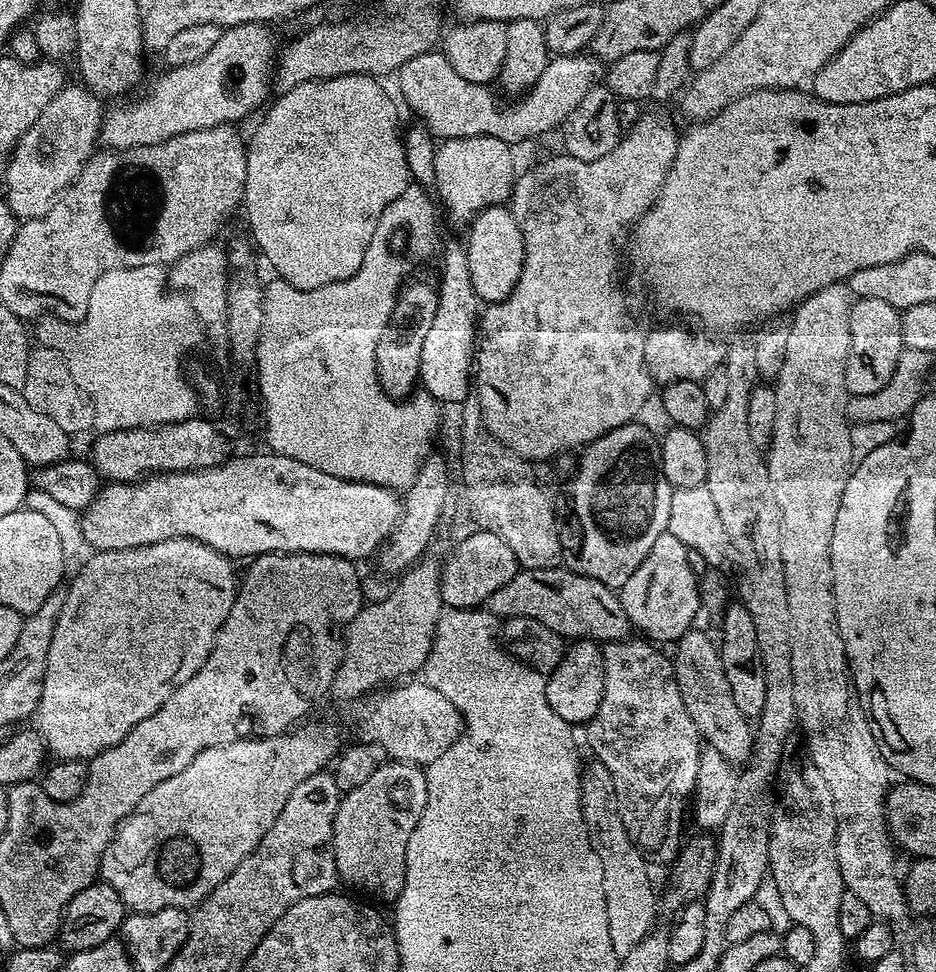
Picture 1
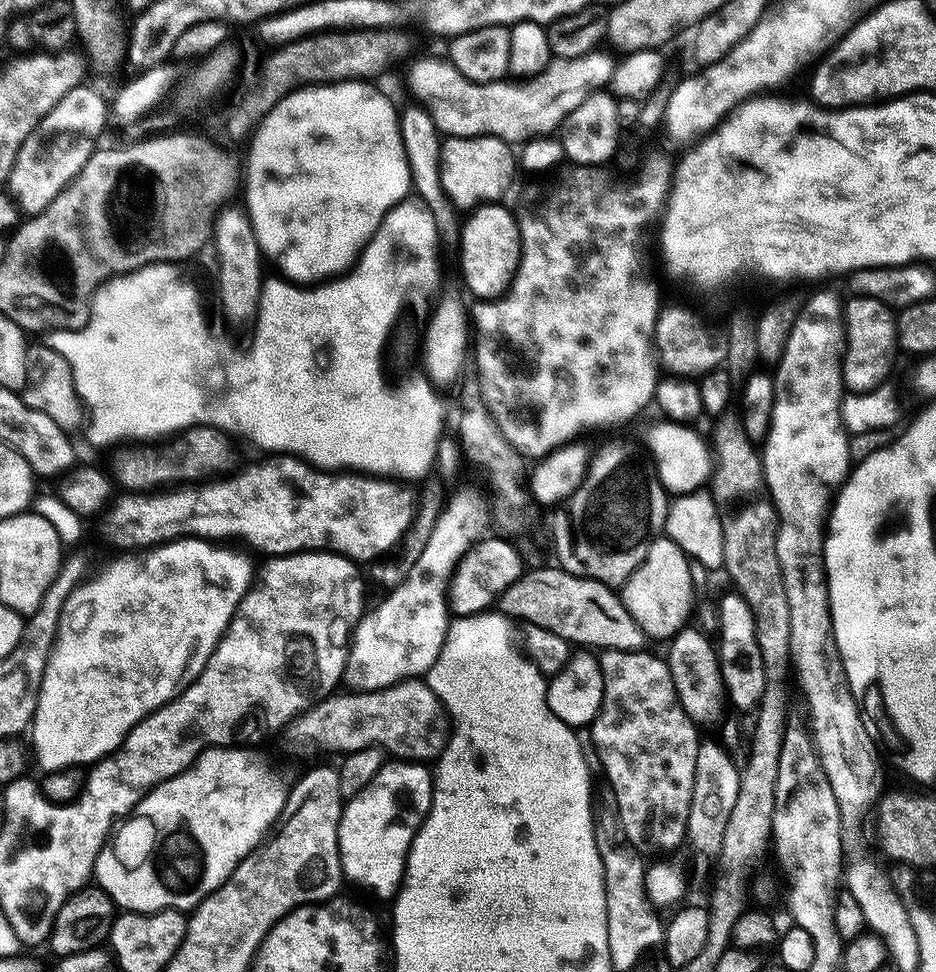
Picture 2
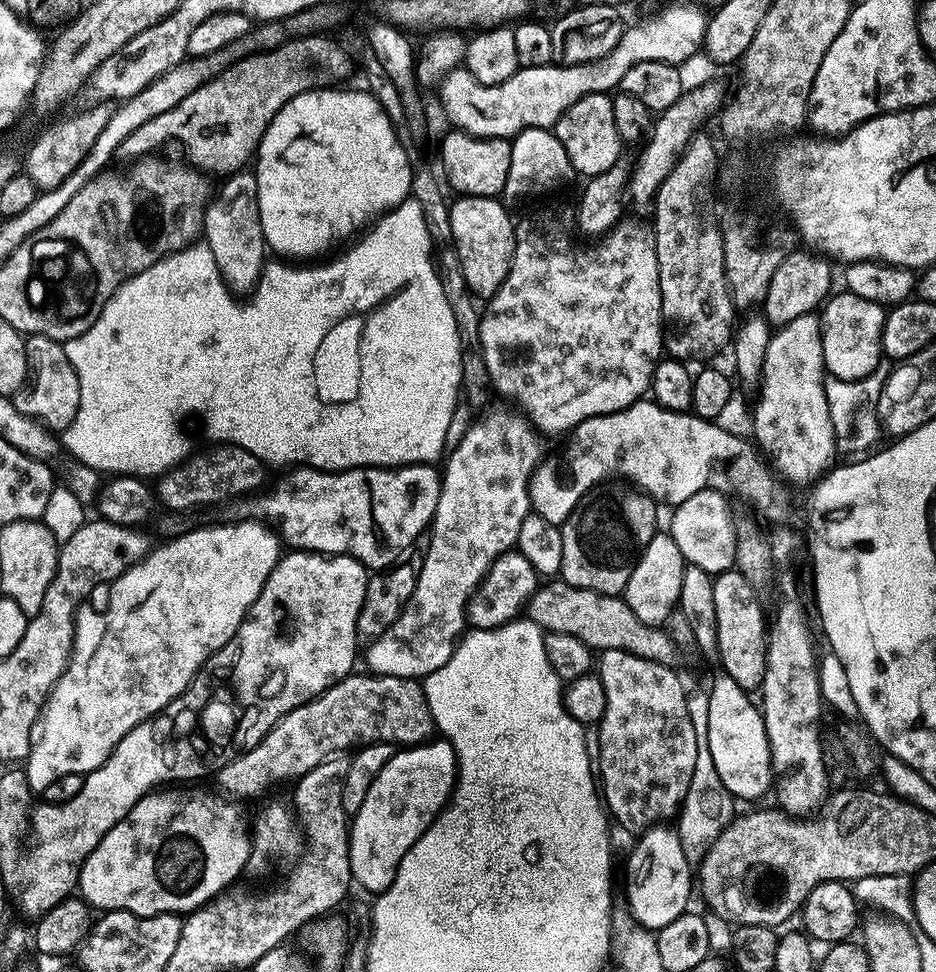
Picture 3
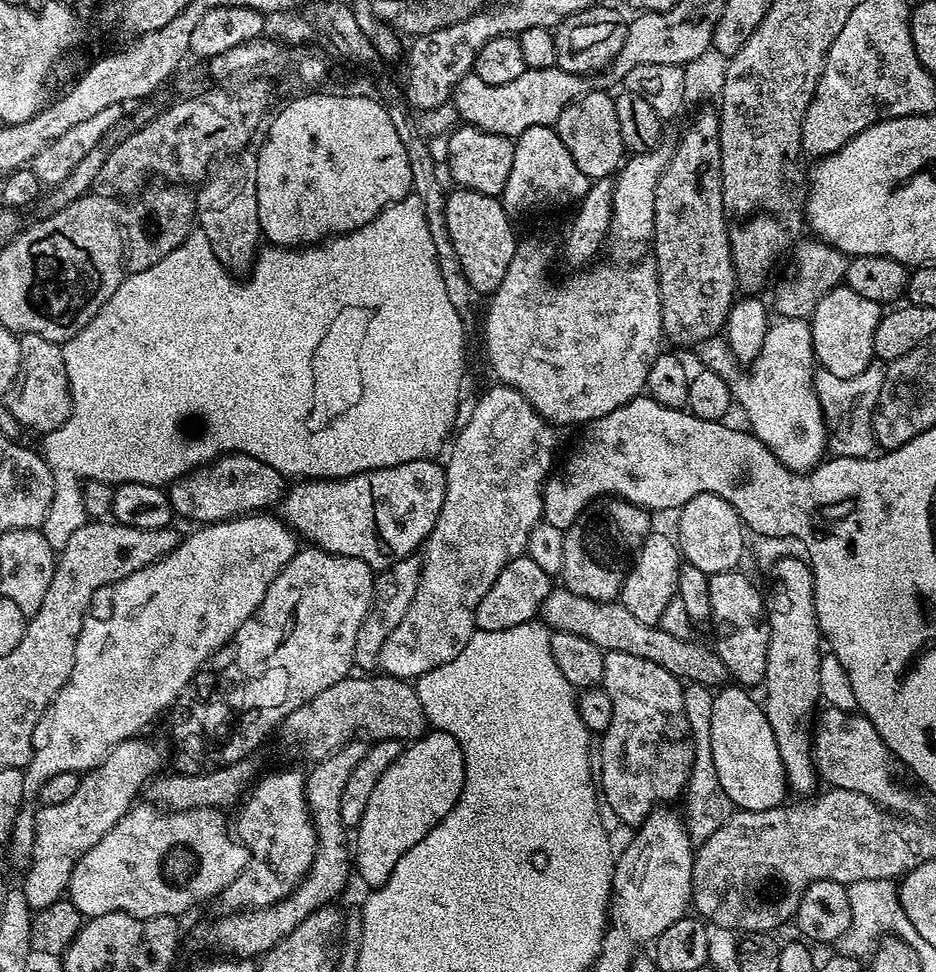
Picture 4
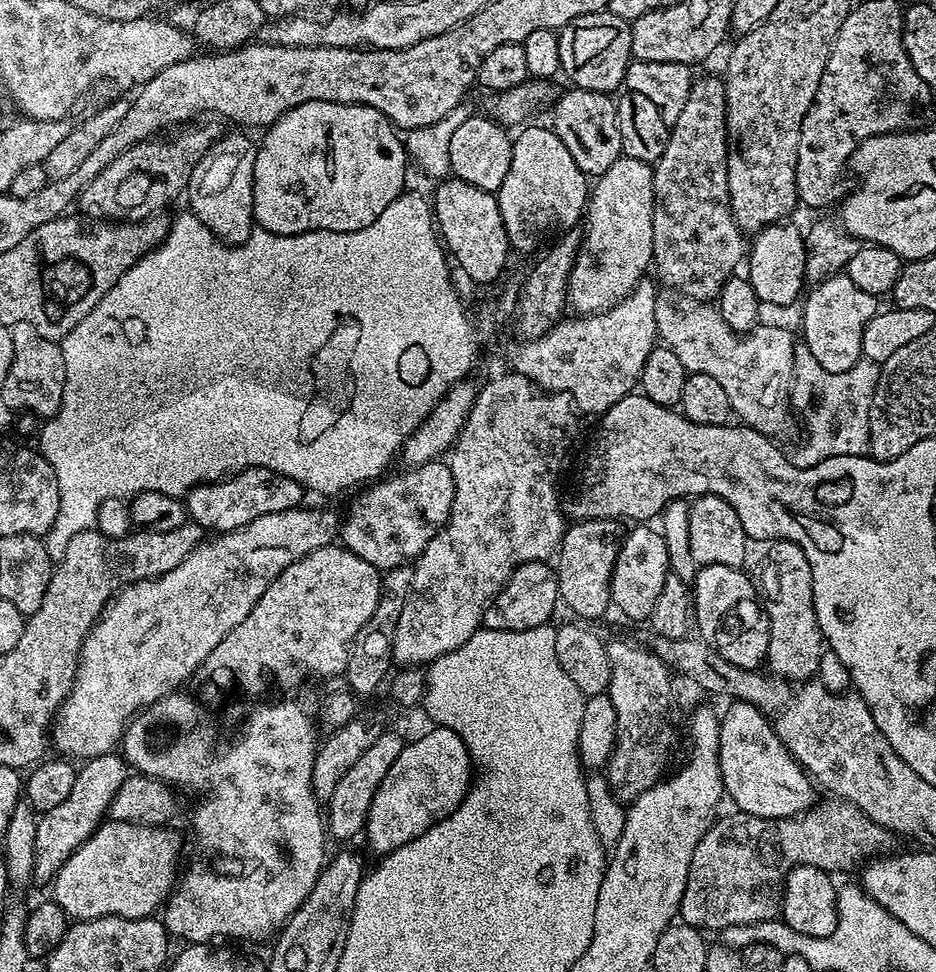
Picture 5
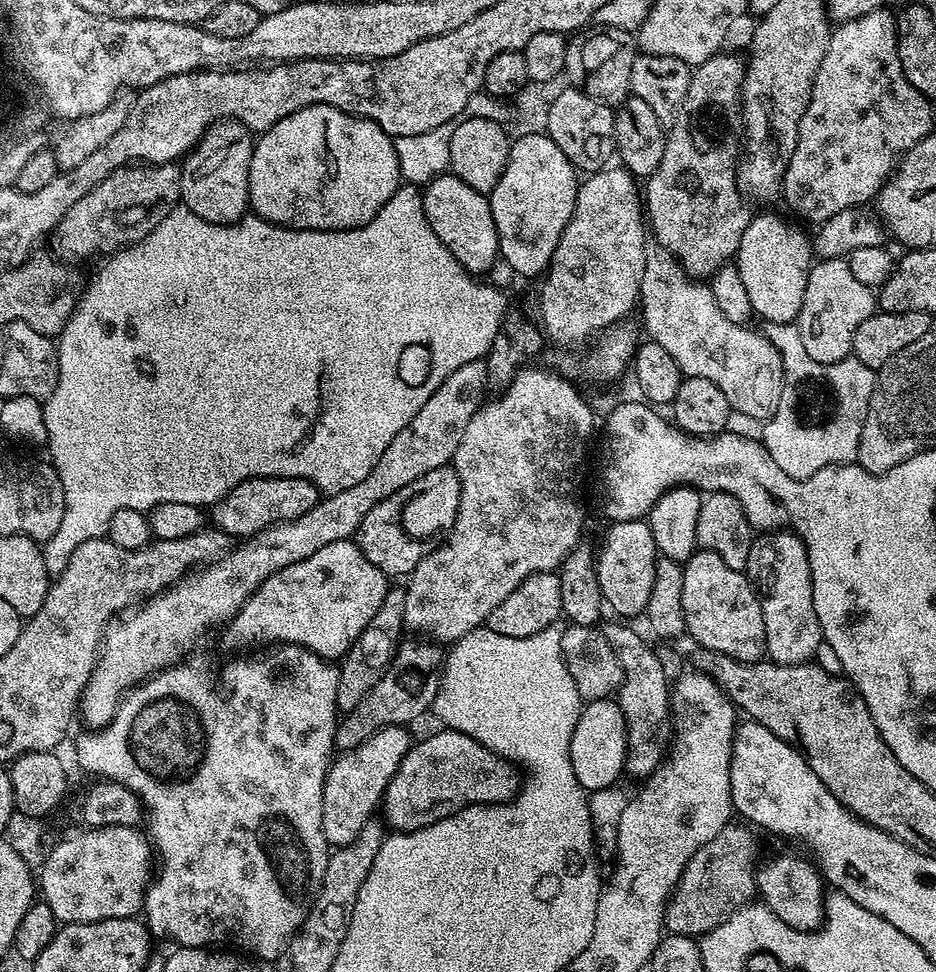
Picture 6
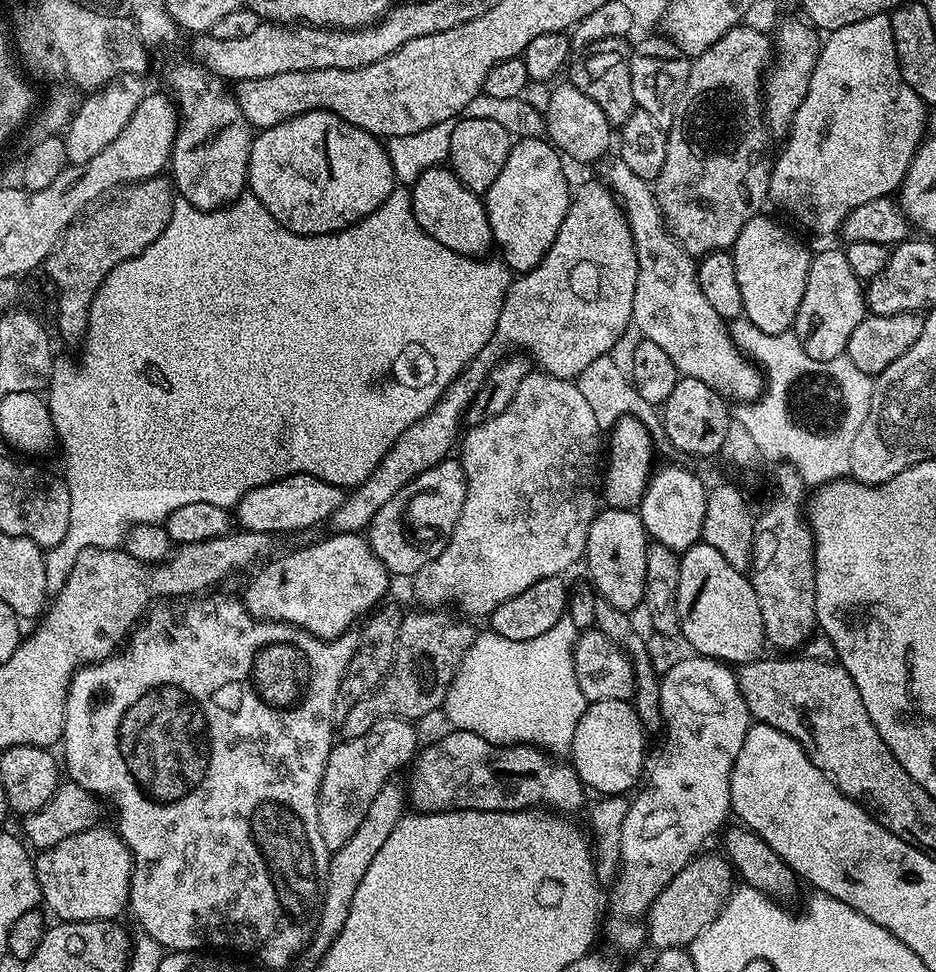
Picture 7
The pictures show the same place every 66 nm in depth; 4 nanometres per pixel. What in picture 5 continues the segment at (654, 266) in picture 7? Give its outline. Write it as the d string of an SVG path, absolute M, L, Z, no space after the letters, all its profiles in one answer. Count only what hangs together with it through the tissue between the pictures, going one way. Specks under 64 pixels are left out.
M664 302L656 305L656 334L662 341L663 347L672 348L674 354L682 361L682 366L690 374L710 374L718 383L726 389L730 397L730 406L737 417L741 416L747 427L763 432L765 436L779 437L779 432L788 428L788 416L790 417L789 389L786 381L791 377L794 366L794 354L796 344L792 336L784 328L775 328L774 325L765 323L755 330L739 336L722 318L719 307L708 302L696 302L691 306L684 306L681 312L676 312L672 304Z

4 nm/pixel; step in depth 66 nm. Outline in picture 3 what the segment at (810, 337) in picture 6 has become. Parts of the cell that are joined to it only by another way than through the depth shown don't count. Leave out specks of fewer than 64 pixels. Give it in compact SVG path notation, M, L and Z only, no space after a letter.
M840 290L829 295L822 308L822 354L829 377L838 380L861 380L881 367L882 330L884 329L885 305L858 298L858 294Z

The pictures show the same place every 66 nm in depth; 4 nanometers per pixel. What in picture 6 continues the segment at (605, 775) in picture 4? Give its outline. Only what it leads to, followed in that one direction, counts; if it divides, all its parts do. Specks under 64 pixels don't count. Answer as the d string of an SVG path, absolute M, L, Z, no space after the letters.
M616 622L620 624L603 625L602 631L606 642L610 642L610 646L614 650L614 654L620 659L622 666L622 682L618 689L618 703L624 721L626 722L626 730L628 731L628 753L626 754L626 762L624 763L624 771L630 777L644 776L651 777L652 773L659 768L664 757L671 745L674 735L674 717L672 715L672 697L670 695L670 676L664 673L664 664L658 657L652 653L652 648L631 628L631 623Z

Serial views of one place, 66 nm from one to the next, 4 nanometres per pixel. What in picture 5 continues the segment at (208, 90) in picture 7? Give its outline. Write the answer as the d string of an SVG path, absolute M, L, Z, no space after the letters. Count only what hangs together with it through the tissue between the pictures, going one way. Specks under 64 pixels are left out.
M232 130L229 134L221 135L206 150L206 154L194 166L190 174L190 182L186 193L187 207L192 211L203 224L212 231L219 240L226 244L244 244L254 231L254 221L252 211L254 210L254 162L256 161L257 141L251 140L248 136L243 136L243 131Z

